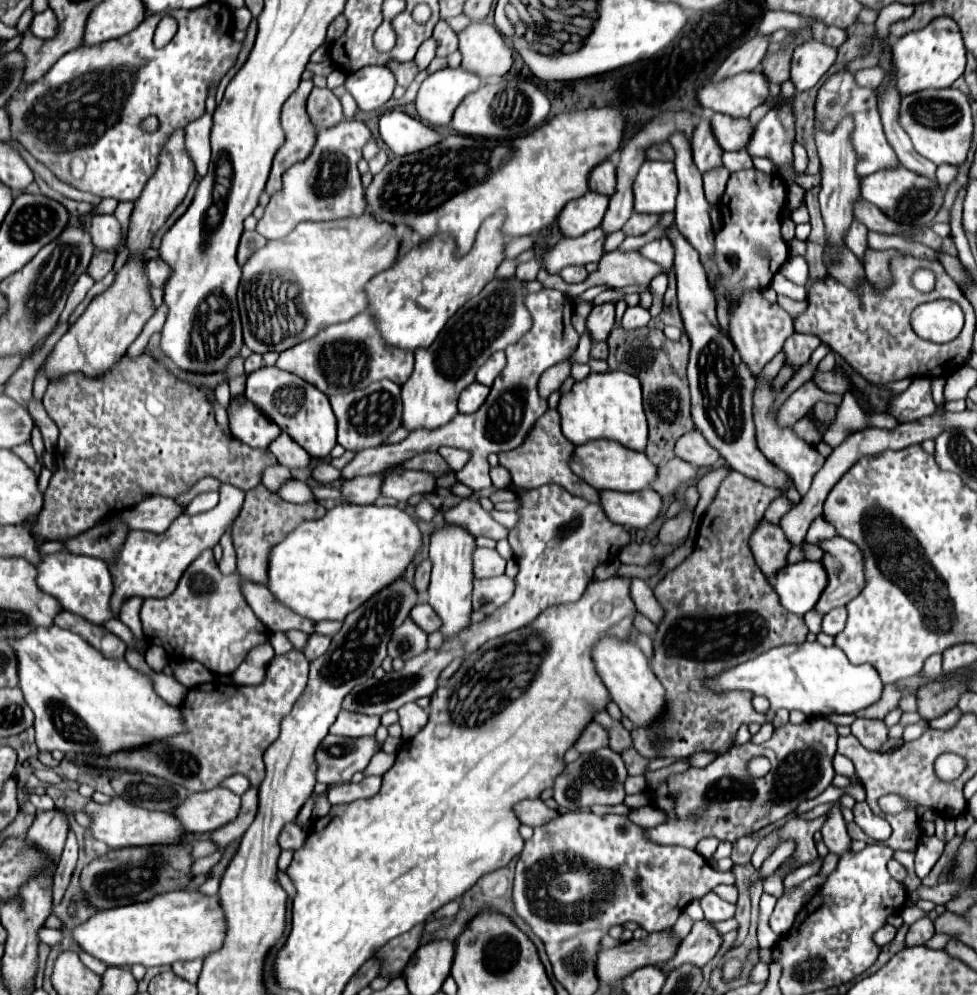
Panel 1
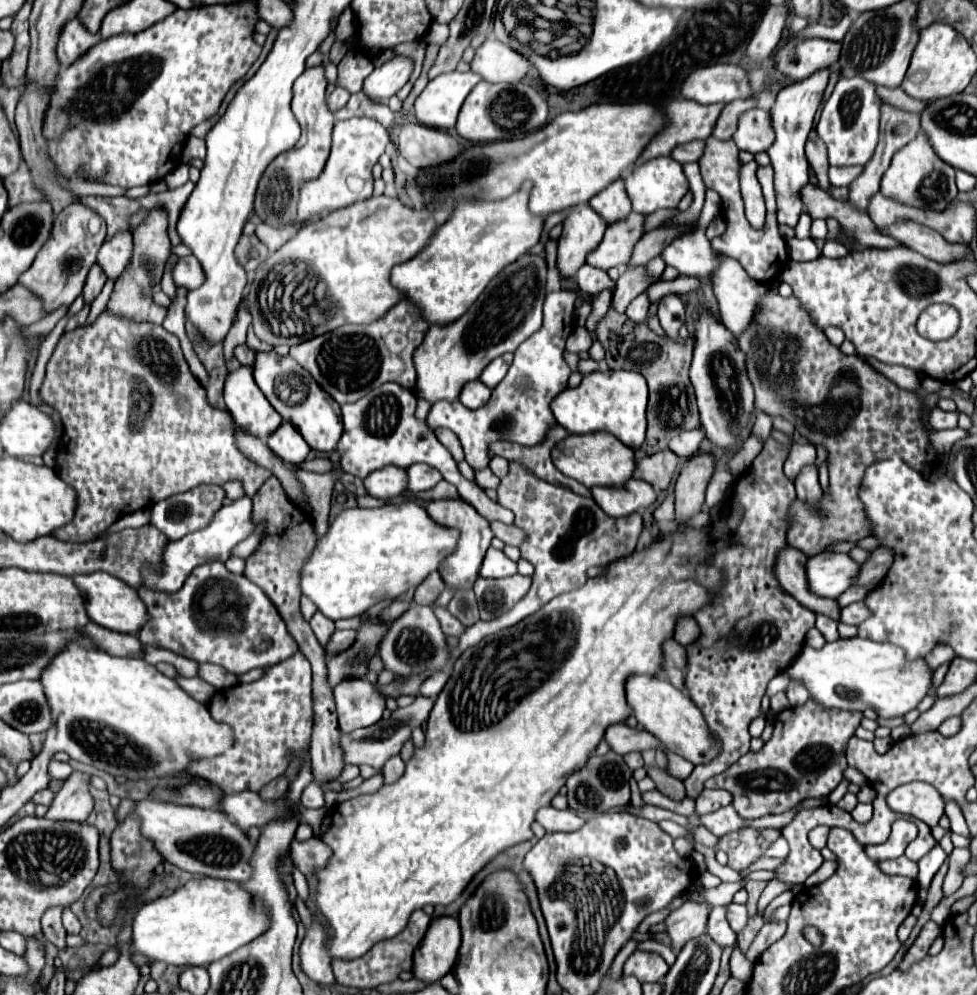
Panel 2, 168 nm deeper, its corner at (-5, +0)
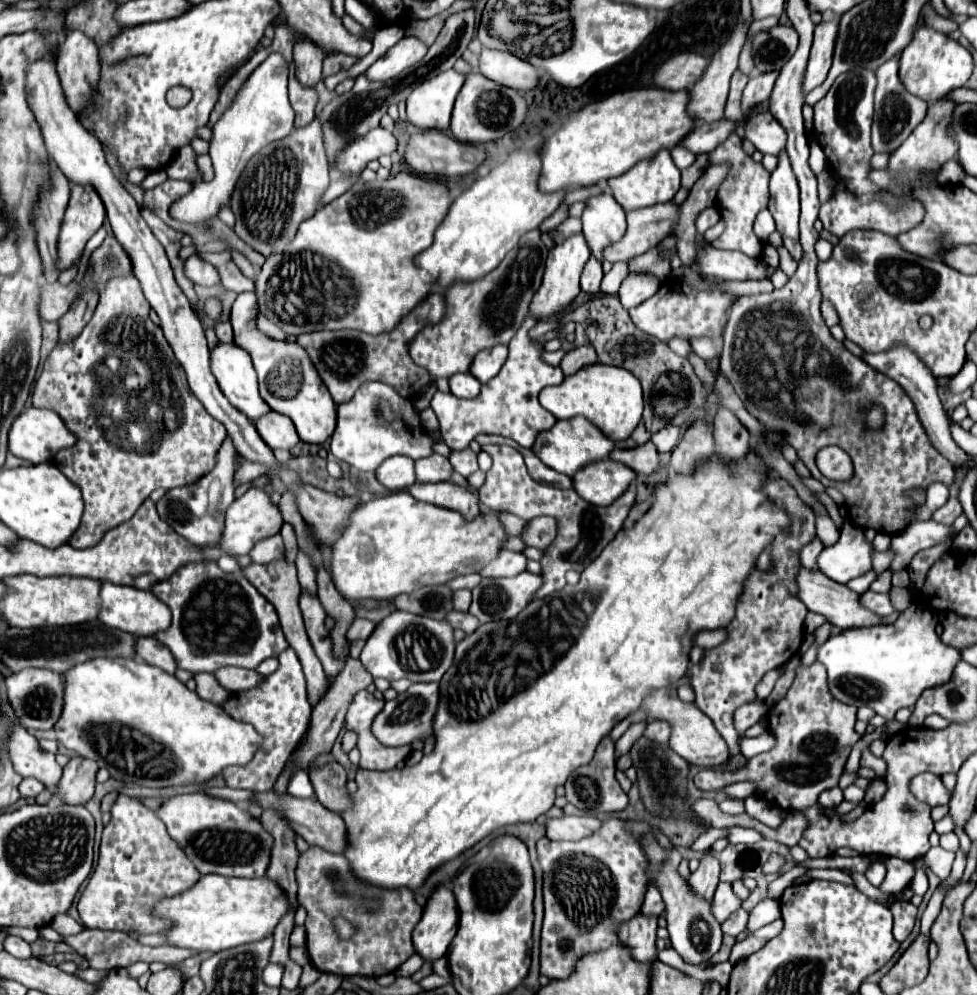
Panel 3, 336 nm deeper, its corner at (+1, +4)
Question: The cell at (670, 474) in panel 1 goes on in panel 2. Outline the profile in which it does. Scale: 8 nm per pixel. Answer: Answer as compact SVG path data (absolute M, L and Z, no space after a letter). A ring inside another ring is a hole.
M663 449L651 457L637 461L635 479L643 479L659 489L667 489L677 465L679 465L679 457L673 451Z

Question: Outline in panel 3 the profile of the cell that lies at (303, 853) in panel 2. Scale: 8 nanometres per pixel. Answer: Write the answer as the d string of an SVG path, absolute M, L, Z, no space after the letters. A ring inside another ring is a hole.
M311 847L299 857L297 885L297 901L307 911L307 955L309 963L317 971L341 977L361 975L377 979L397 971L401 963L415 953L411 931L419 923L423 907L417 905L413 891L407 891L407 887L399 887L399 891L371 887L355 877L345 855L327 853L319 847ZM335 917L343 917L355 927L355 935L351 939L339 939L333 925Z

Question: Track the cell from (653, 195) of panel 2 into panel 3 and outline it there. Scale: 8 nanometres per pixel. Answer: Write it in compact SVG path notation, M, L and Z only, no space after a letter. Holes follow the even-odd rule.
M663 149L663 151L659 151L655 155L655 159L651 163L643 161L643 163L635 165L633 169L629 169L627 173L623 173L619 177L611 177L611 181L607 181L607 183L609 183L617 203L625 211L631 211L631 209L641 209L641 207L649 207L649 205L671 201L675 197L675 193L679 191L679 181L681 181L681 173L679 173L677 165L673 163L669 151Z

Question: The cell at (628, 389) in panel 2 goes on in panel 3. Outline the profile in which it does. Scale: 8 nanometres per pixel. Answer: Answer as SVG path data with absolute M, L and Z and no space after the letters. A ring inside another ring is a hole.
M601 363L587 365L575 375L565 377L561 385L543 389L539 393L539 403L557 419L571 419L575 415L583 415L611 441L627 439L637 427L643 413L643 393L639 379L635 379L635 375L631 375L623 367L611 367Z

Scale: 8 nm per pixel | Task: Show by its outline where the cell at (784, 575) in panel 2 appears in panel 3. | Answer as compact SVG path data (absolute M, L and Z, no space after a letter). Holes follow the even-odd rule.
M801 567L799 577L797 577L797 585L799 585L799 599L807 605L807 609L825 615L827 621L841 631L847 629L847 627L871 627L871 625L881 625L883 623L881 615L875 615L873 611L867 611L867 607L863 607L859 603L861 595L851 591L847 585L841 585L841 583L835 583L835 581L827 579L827 575L823 575L819 571L809 571L809 569Z

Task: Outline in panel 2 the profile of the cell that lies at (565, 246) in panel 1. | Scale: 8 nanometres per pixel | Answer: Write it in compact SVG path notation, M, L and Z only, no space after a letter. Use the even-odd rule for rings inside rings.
M631 211L625 219L611 223L603 235L603 241L587 255L587 263L605 271L617 265L627 265L633 245L643 235L643 221L643 215Z

